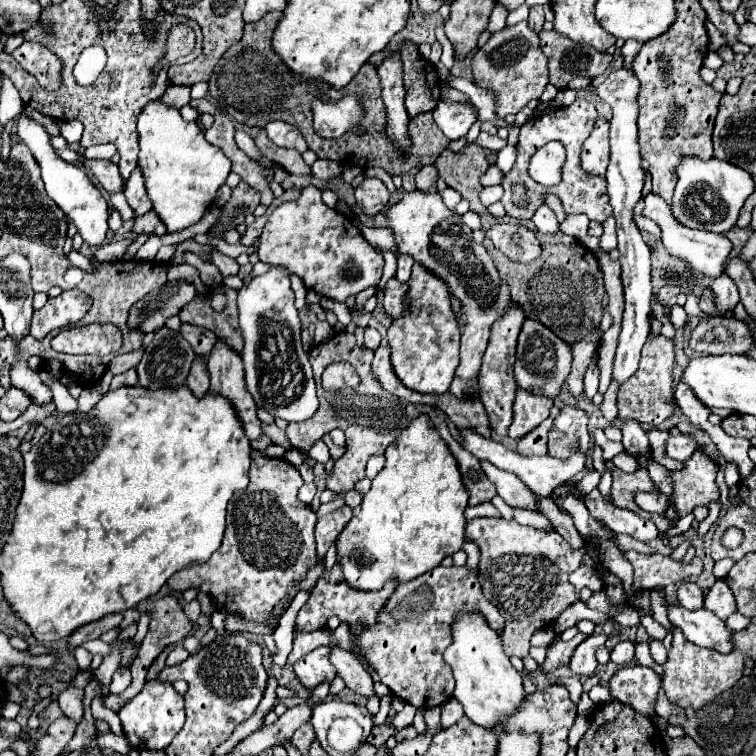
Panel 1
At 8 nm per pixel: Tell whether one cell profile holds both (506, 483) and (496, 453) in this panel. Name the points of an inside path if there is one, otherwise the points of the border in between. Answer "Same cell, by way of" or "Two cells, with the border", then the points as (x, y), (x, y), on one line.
Two cells, with the border (481, 461), (491, 462), (500, 470), (506, 470), (506, 472), (515, 474), (537, 497)

